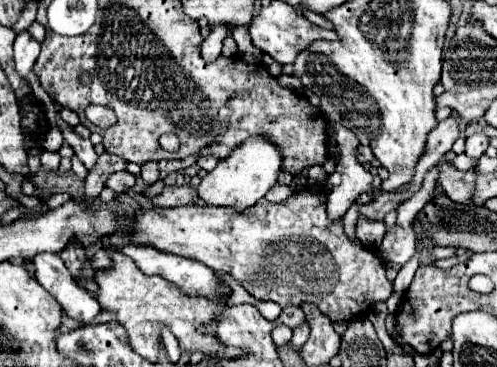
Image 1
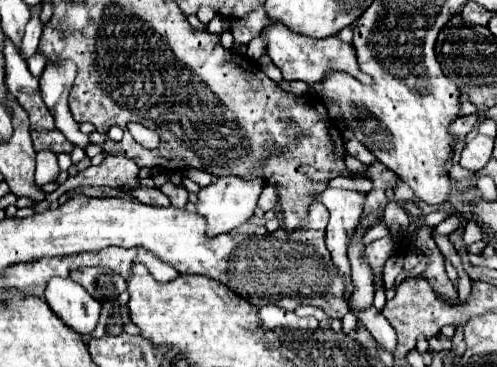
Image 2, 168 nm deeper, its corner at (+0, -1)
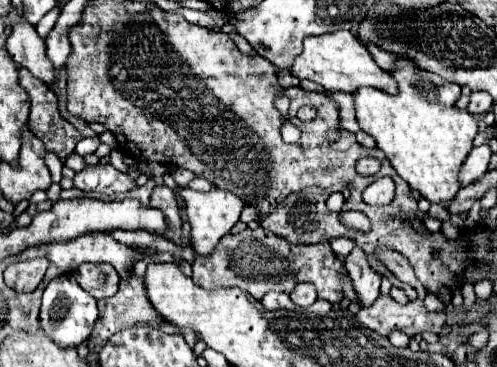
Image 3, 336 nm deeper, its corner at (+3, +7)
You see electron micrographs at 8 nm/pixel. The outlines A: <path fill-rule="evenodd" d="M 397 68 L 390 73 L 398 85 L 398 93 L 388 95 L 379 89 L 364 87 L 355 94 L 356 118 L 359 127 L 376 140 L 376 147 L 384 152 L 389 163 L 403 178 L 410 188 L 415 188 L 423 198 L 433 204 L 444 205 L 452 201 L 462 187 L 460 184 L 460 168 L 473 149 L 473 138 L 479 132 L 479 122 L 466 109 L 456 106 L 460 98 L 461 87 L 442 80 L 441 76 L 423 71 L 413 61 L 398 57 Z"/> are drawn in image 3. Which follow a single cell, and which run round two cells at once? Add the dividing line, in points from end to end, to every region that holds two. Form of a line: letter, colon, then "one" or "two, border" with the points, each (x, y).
A: one

